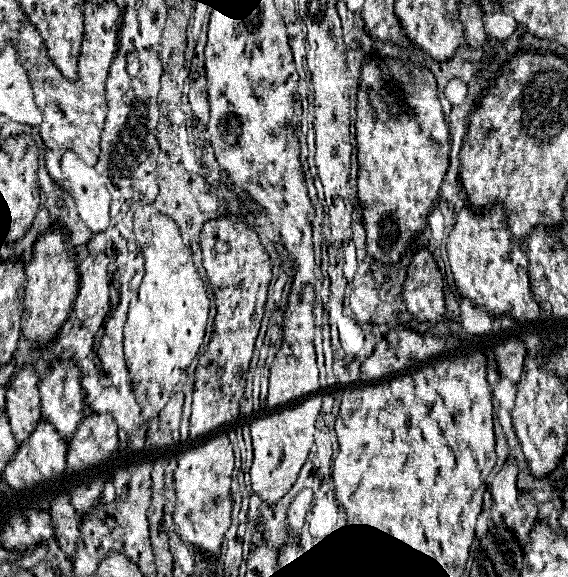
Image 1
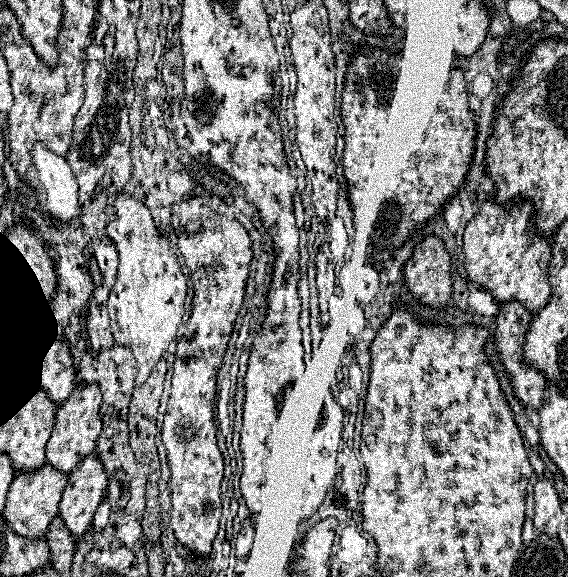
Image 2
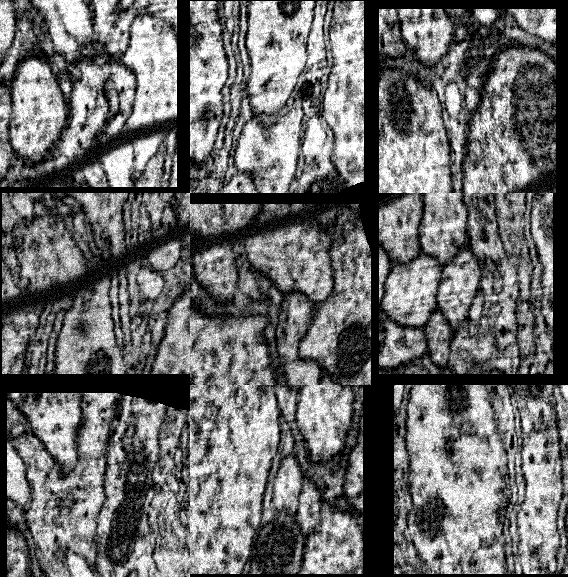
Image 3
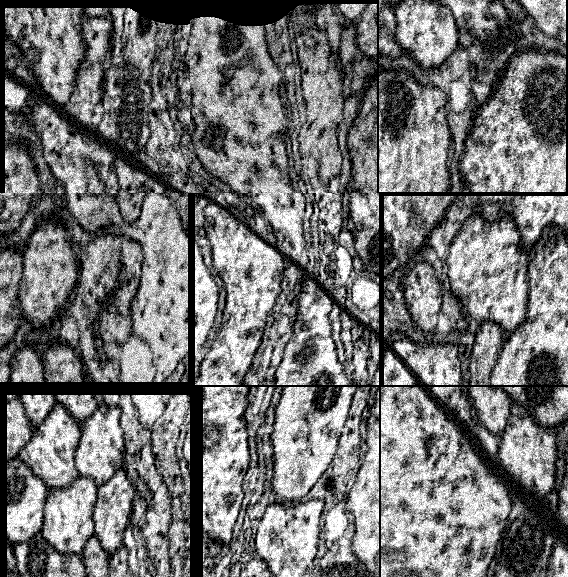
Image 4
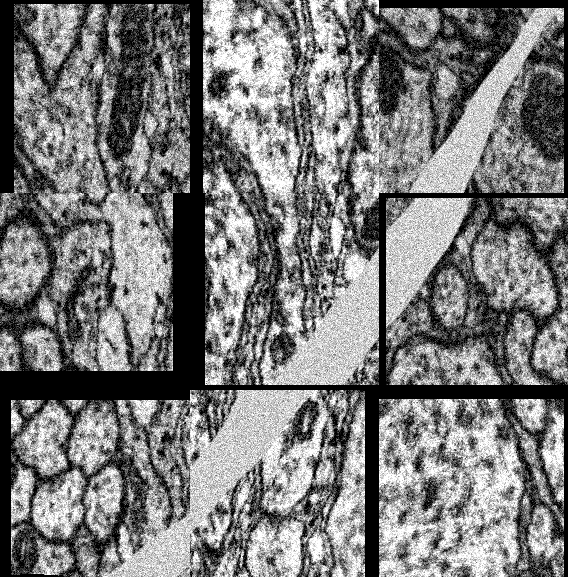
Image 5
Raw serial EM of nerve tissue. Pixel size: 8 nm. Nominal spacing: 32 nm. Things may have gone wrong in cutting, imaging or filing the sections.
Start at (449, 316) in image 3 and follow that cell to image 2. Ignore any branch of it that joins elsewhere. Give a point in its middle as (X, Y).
(86, 482)

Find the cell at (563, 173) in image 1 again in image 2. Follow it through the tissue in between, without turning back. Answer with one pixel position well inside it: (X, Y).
(553, 132)

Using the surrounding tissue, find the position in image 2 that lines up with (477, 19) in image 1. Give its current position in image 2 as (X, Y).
(502, 9)

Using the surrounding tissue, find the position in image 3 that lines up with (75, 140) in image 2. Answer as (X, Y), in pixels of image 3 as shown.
(98, 540)

